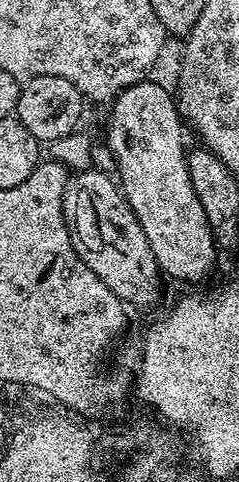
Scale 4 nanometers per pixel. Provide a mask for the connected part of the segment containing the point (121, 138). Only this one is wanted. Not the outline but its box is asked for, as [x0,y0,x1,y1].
[105,79,218,286]

